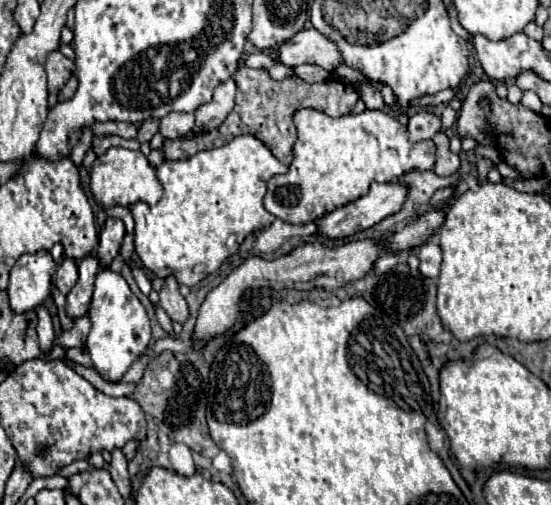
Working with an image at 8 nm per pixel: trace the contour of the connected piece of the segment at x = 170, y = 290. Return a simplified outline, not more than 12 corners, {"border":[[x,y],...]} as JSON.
{"border":[[173,276],[159,292],[161,308],[173,322],[189,318],[187,302]]}

